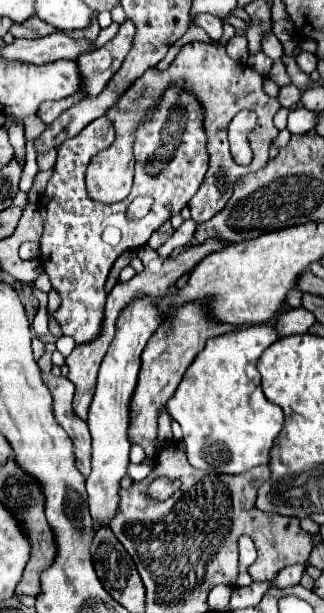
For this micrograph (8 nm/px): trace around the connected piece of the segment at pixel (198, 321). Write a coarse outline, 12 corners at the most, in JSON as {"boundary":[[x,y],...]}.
{"boundary":[[203,303],[167,317],[141,355],[131,445],[159,453],[157,417],[205,341]]}

